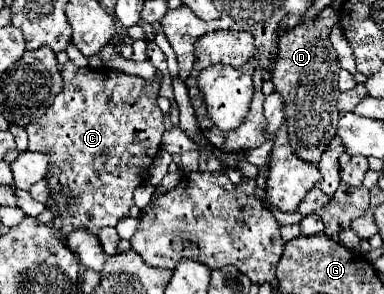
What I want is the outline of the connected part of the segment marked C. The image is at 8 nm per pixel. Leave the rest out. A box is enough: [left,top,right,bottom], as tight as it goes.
[25,61,165,239]

